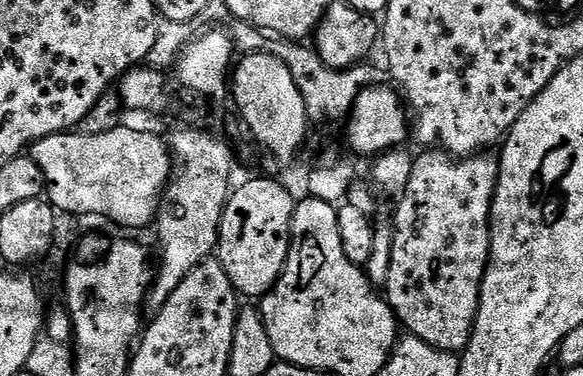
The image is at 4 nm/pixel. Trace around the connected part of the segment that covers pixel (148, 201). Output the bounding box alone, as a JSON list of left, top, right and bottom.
[28,124,172,226]

